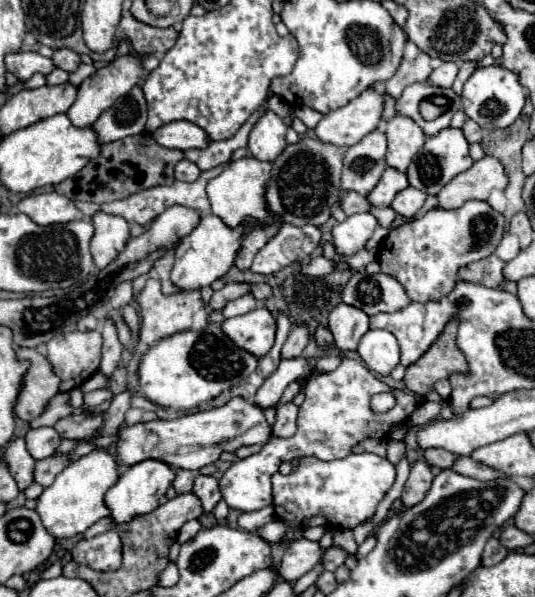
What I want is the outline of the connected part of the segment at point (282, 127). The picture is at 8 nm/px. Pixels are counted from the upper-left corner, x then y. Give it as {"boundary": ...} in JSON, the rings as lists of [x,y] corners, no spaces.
{"boundary":[[[268,110],[252,128],[248,138],[248,150],[258,160],[274,160],[286,148],[288,126],[272,110]]]}

